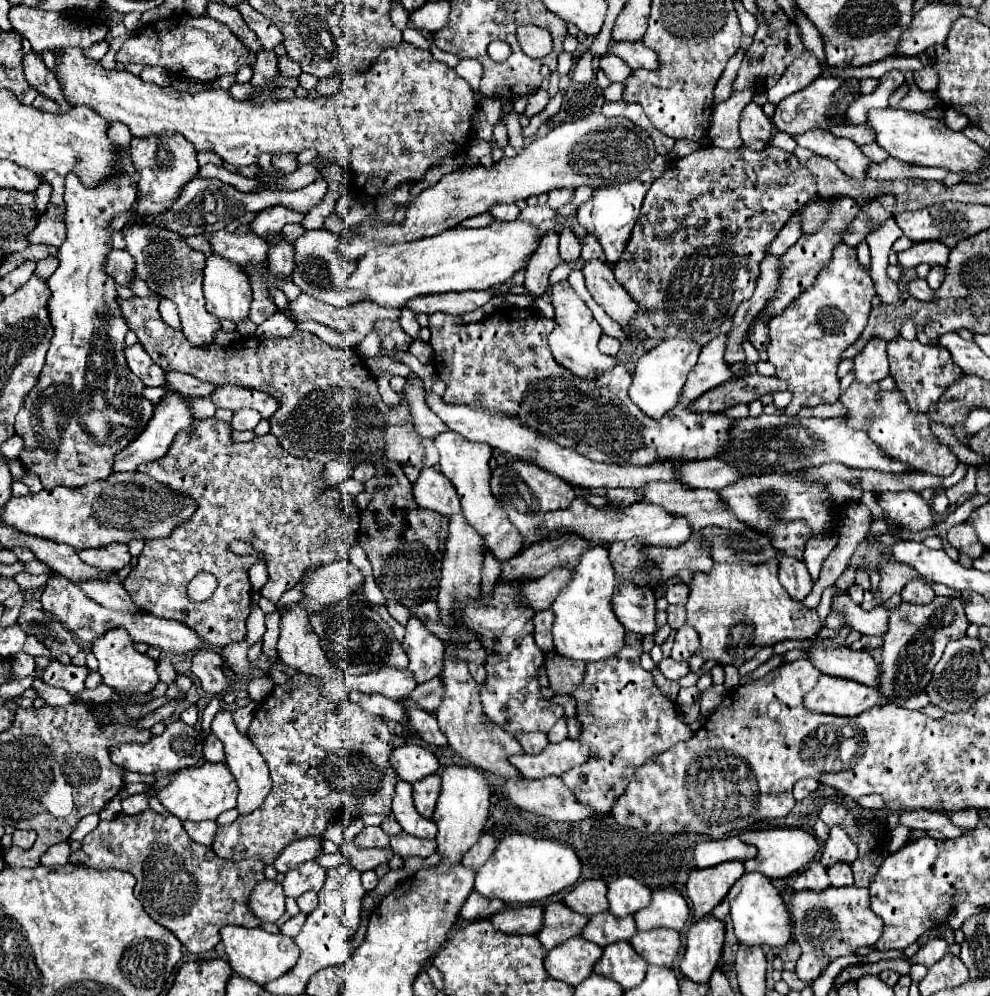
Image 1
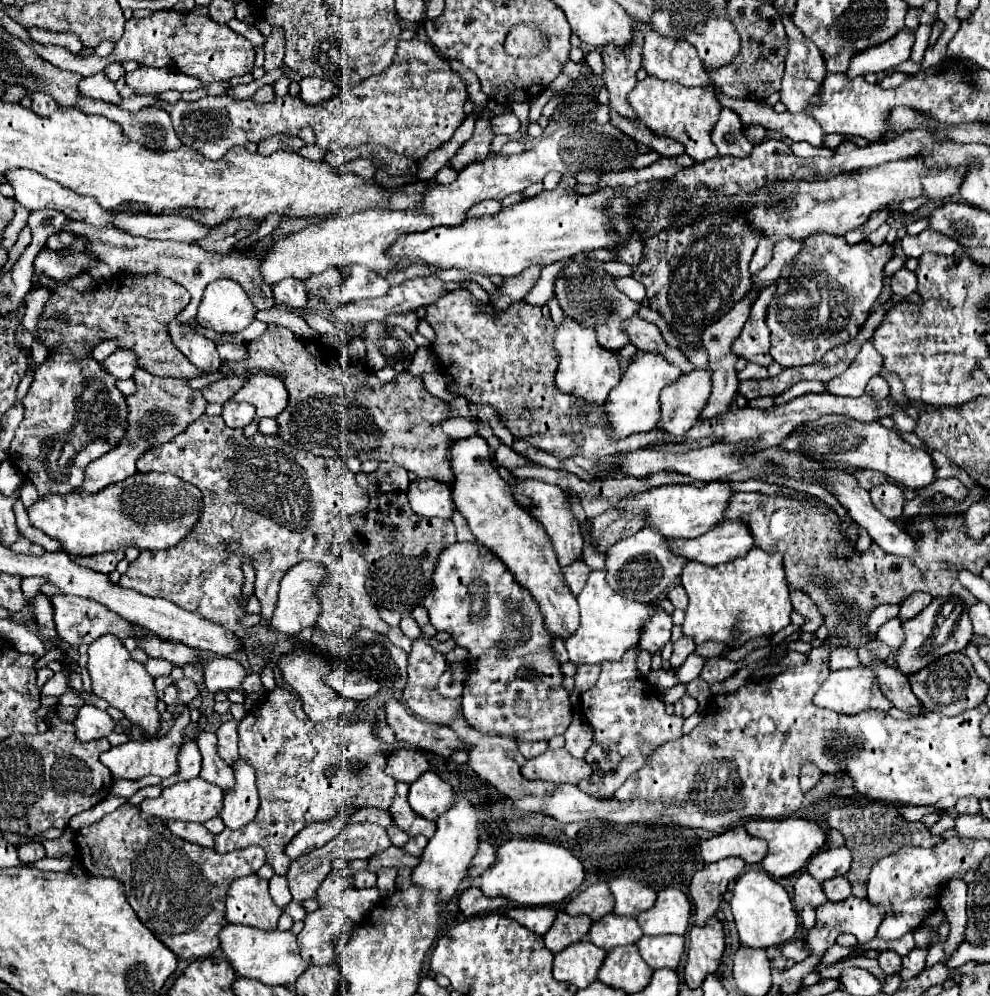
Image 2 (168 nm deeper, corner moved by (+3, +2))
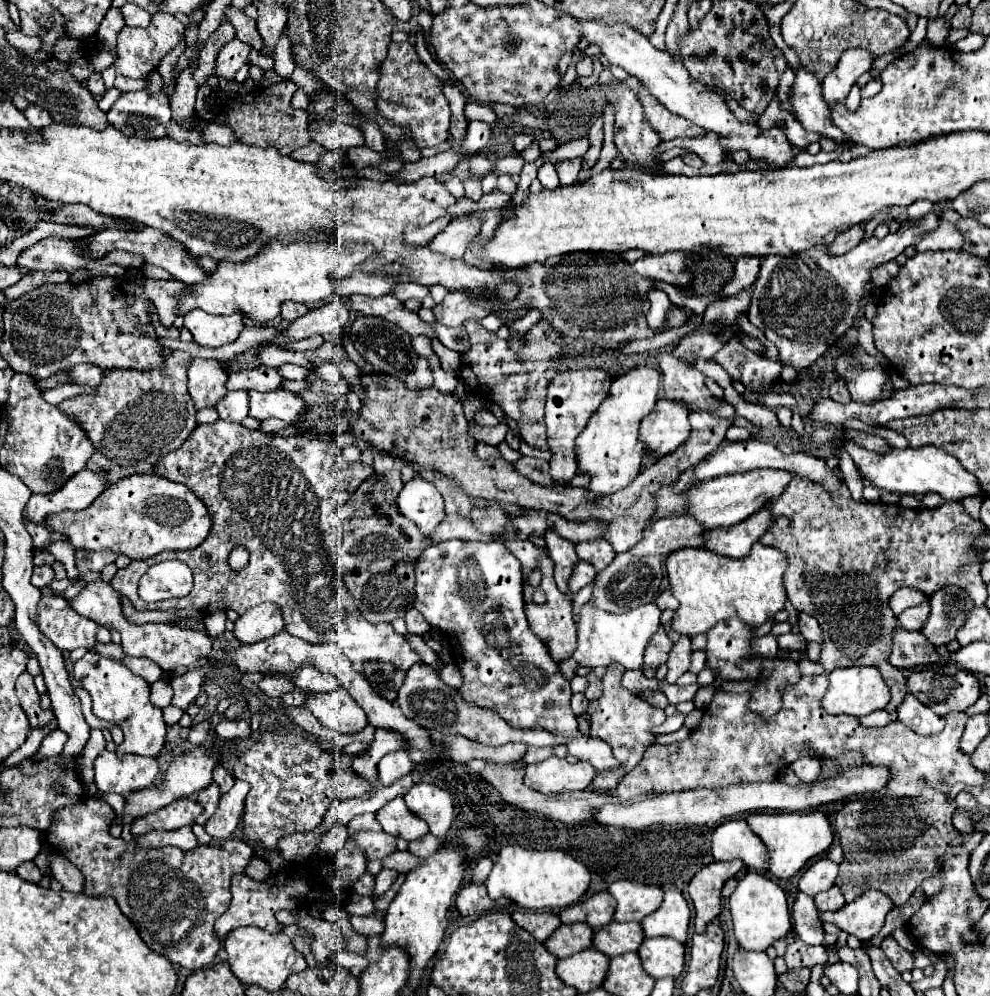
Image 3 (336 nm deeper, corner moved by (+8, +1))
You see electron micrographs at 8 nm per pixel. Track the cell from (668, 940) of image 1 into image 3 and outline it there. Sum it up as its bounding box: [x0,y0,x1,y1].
[638,937,686,979]

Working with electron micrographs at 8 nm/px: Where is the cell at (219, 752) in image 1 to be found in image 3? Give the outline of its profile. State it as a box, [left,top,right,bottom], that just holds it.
[194,783,220,825]

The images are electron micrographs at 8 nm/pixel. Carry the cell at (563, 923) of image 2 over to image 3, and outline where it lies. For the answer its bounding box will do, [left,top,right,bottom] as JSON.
[544,923,594,959]

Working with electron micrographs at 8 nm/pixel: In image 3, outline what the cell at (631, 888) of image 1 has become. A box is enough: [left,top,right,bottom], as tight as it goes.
[608,881,664,921]

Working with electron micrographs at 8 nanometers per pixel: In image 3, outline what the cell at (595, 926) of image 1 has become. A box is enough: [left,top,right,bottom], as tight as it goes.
[594,923,644,957]

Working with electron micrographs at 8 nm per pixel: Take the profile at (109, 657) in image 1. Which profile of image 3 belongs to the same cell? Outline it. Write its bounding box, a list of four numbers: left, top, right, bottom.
[74,651,166,757]

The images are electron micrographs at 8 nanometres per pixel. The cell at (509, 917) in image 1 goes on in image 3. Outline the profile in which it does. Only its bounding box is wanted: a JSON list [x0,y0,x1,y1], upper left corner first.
[512,911,562,943]

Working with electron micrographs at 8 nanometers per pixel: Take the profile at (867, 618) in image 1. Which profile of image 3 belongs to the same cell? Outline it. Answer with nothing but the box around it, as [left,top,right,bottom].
[890,627,940,669]

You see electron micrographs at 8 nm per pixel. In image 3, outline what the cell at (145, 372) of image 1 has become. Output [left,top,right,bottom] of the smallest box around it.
[68,363,104,387]

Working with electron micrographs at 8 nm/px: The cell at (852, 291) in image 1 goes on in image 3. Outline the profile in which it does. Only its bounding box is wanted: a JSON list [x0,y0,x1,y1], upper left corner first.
[748,209,942,369]

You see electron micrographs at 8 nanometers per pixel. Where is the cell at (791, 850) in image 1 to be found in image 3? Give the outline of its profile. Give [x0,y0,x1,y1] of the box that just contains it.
[748,811,834,879]

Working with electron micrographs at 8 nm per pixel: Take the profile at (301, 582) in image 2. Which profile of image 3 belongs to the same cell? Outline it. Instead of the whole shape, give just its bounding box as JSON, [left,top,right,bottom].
[232,603,284,645]

